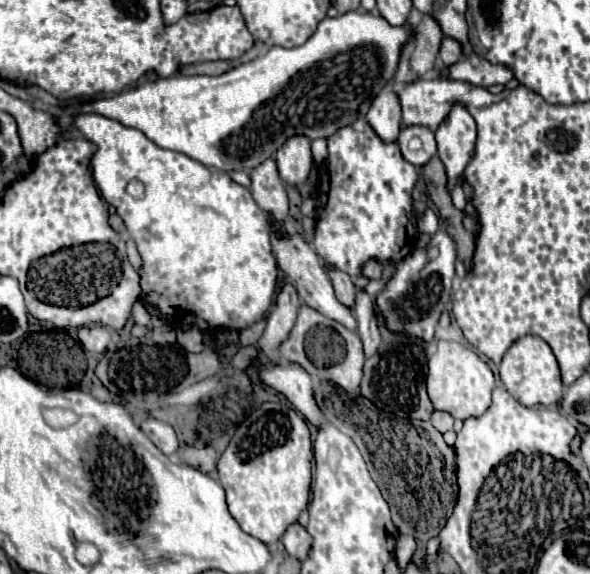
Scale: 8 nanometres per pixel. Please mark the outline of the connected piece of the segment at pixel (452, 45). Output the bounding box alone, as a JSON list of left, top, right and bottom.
[440,38,464,64]

